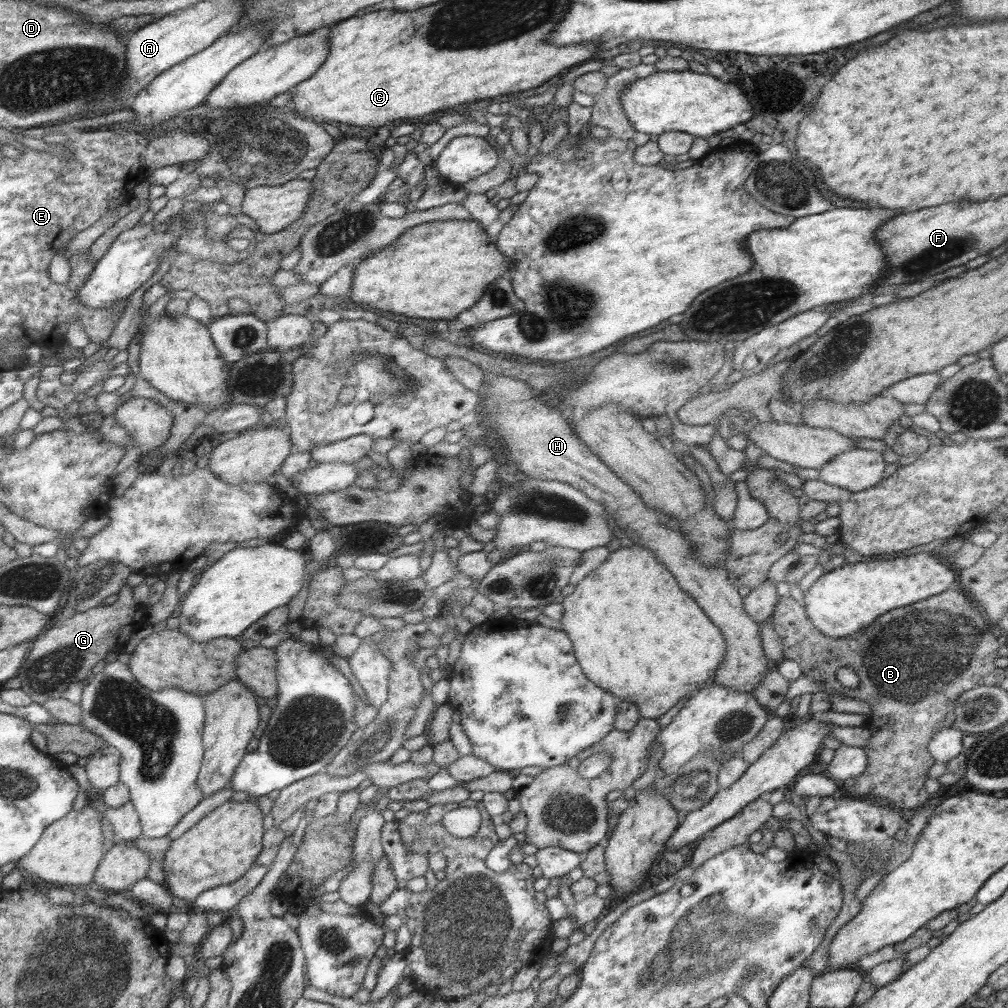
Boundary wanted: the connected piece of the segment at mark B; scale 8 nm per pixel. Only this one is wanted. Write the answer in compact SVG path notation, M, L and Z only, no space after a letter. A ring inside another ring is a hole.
M959 580L932 597L888 610L880 617L873 618L863 629L844 637L831 638L819 632L809 620L803 603L790 596L778 597L769 622L782 640L784 658L797 662L802 674L813 683L821 683L827 696L831 697L831 691L839 696L861 700L871 708L871 715L865 718L864 726L870 740L863 747L867 767L859 777L846 781L842 790L848 796L865 796L897 809L915 809L928 799L930 794L923 788L923 783L927 779L927 770L935 761L929 757L927 746L936 731L952 727L957 699L975 686L999 685L1005 678L1004 668L993 663L998 657L997 636L989 631L986 614L974 598L962 589ZM841 666L853 670L859 677L857 688L849 690L835 679L835 670Z

